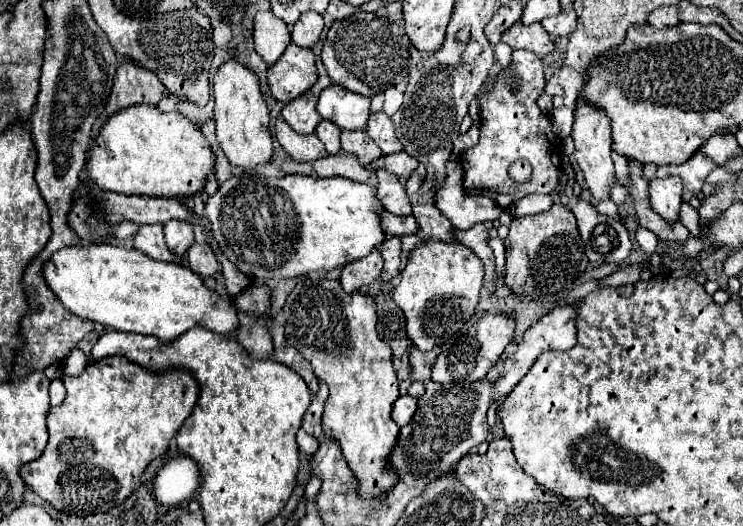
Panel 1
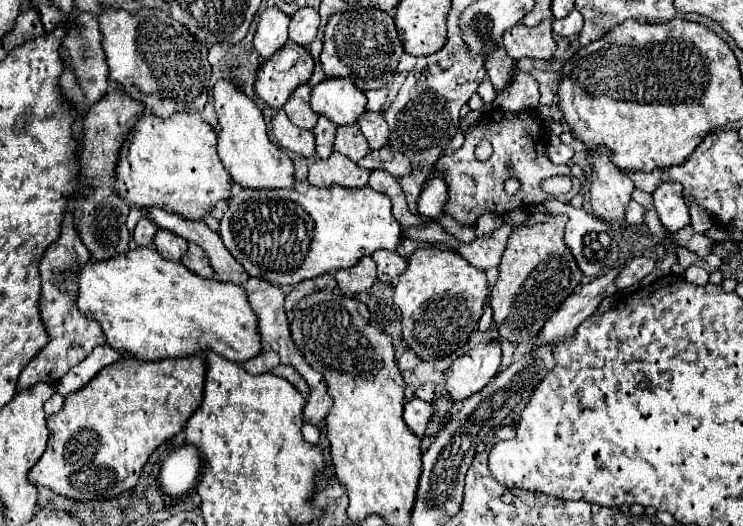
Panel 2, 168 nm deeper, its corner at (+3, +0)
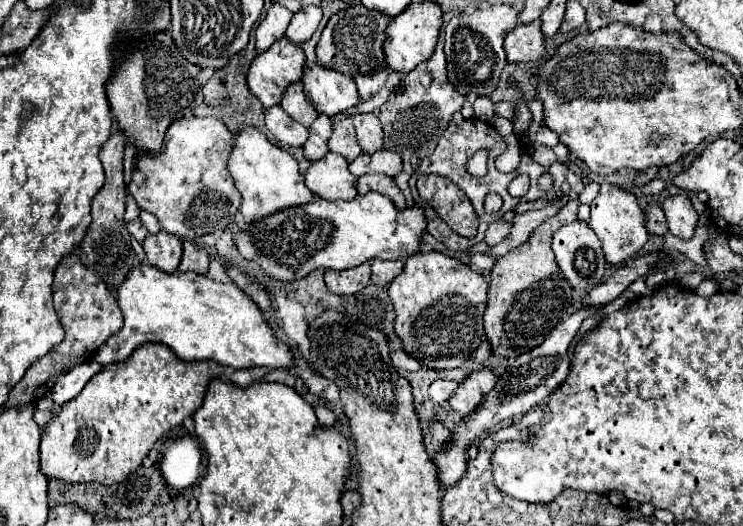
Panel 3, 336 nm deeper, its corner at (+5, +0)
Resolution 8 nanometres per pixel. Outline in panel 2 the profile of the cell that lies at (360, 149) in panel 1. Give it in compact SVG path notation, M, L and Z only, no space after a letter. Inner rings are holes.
M358 123L338 127L336 141L334 141L334 151L346 155L354 163L360 161L364 155L368 155L370 147L368 147L368 143L366 143L366 139L364 139Z

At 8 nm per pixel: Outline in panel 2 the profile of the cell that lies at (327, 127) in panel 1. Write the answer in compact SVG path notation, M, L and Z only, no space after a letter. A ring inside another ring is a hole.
M318 117L318 123L314 127L316 135L316 155L320 159L328 159L330 153L334 151L334 135L336 135L336 125L328 121L326 117Z

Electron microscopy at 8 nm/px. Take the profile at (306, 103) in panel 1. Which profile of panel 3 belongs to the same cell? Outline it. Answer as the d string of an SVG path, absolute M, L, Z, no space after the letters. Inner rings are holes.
M292 83L284 97L282 97L282 109L298 123L302 123L304 127L310 127L314 123L314 119L318 117L316 109L310 105L310 101L304 97L304 89L302 83Z

